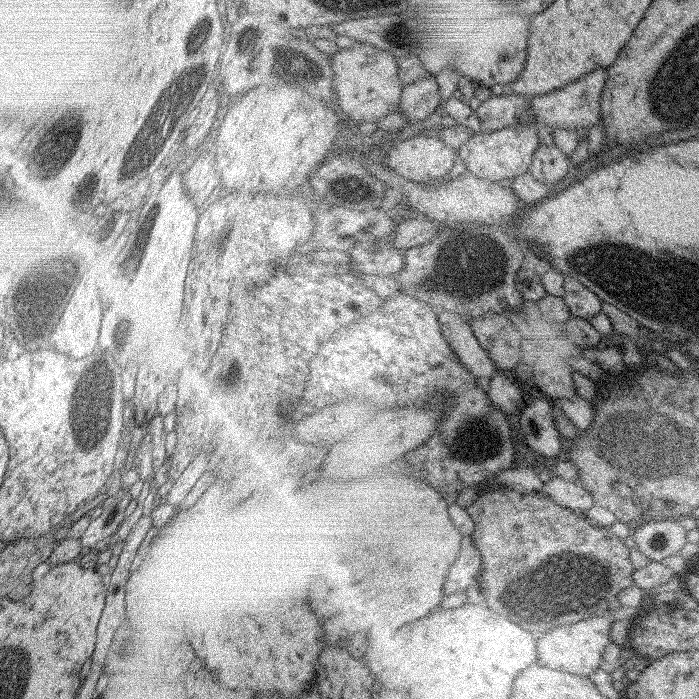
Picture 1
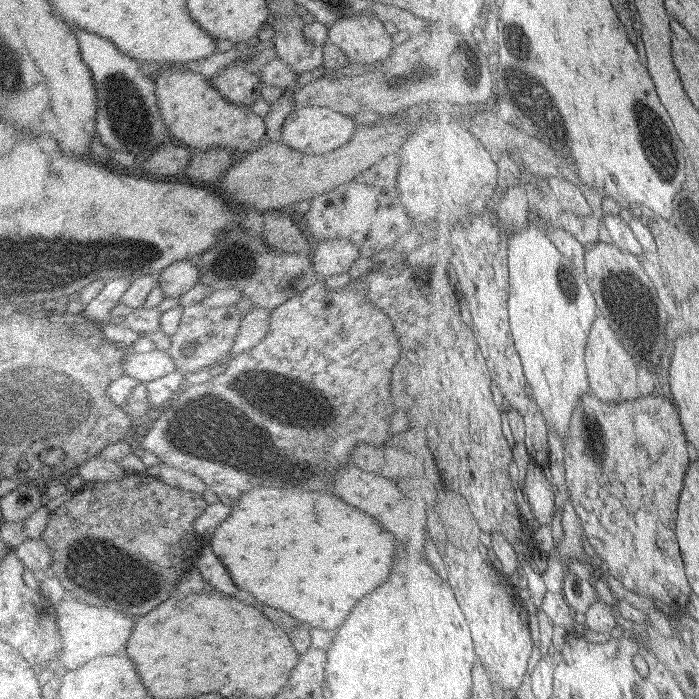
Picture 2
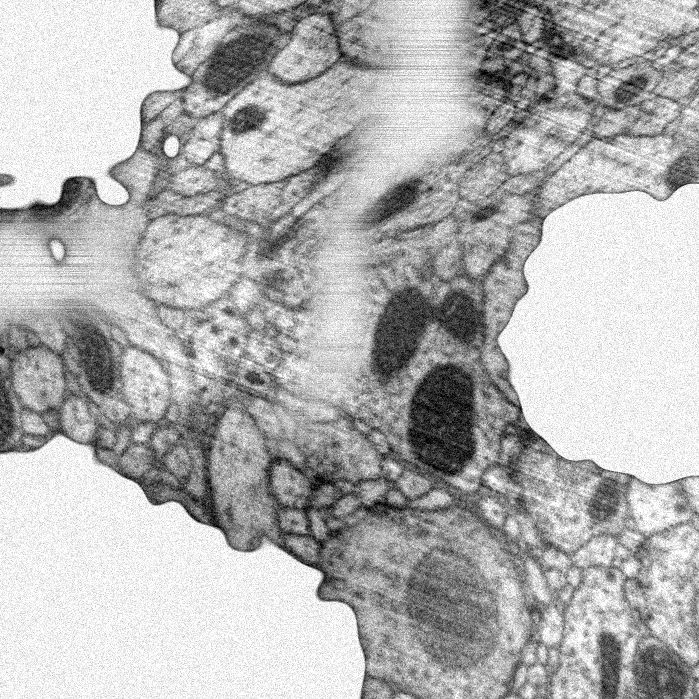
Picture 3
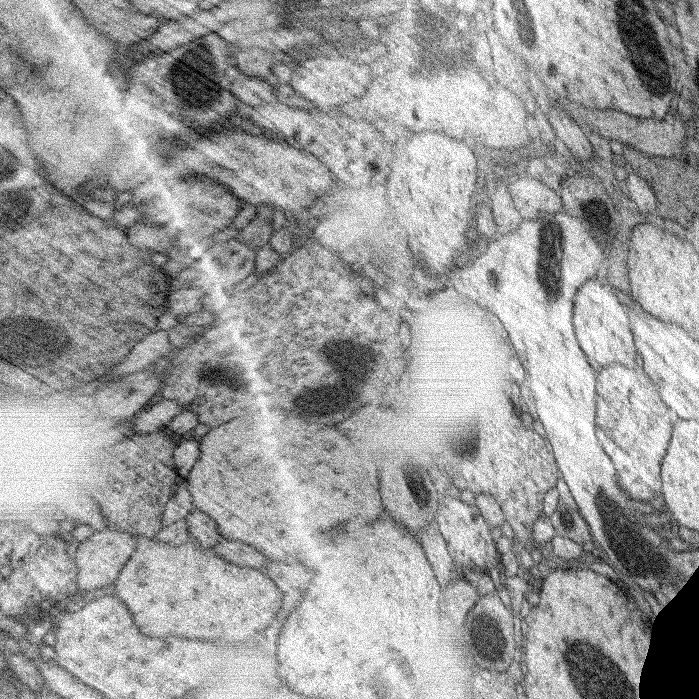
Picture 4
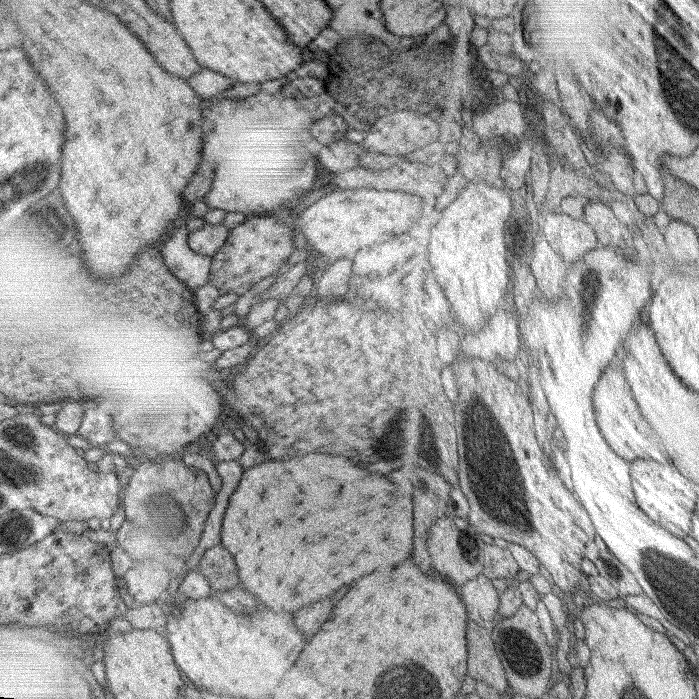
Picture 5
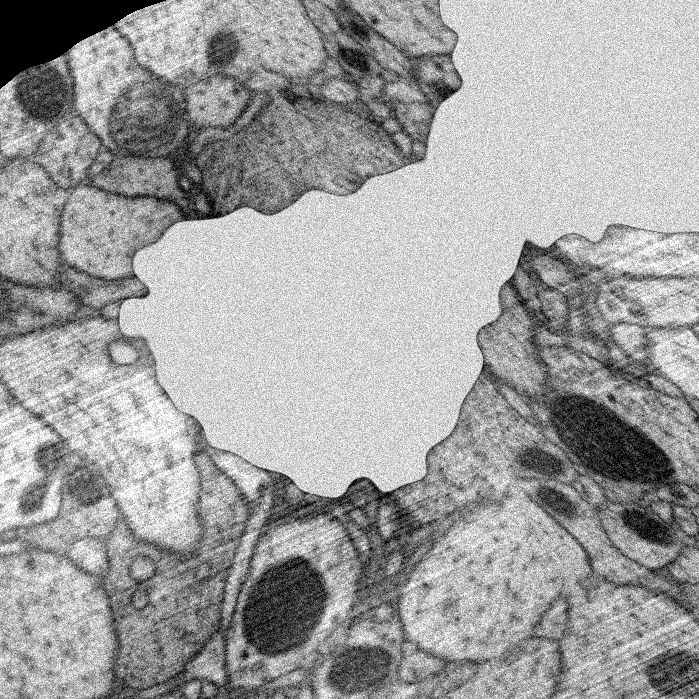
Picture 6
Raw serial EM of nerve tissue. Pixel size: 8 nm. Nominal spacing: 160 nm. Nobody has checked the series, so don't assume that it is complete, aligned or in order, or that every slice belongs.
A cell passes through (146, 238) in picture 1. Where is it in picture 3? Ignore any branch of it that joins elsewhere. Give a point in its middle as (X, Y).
(272, 129)

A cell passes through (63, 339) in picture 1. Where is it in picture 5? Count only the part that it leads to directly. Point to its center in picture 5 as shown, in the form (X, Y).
(621, 424)

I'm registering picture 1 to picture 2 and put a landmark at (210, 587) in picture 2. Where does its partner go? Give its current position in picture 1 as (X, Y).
(446, 603)

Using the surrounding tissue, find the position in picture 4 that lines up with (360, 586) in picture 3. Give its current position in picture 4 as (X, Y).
(56, 269)

